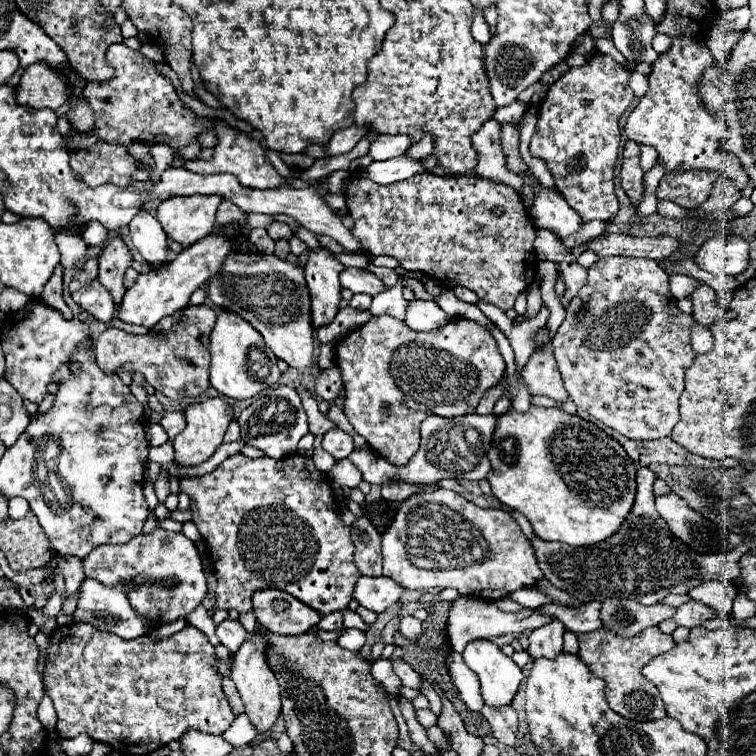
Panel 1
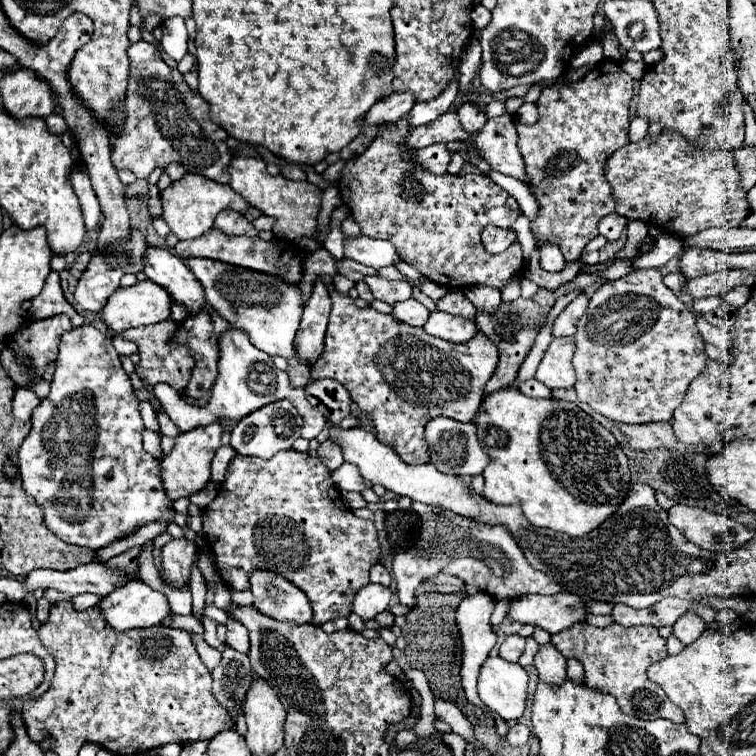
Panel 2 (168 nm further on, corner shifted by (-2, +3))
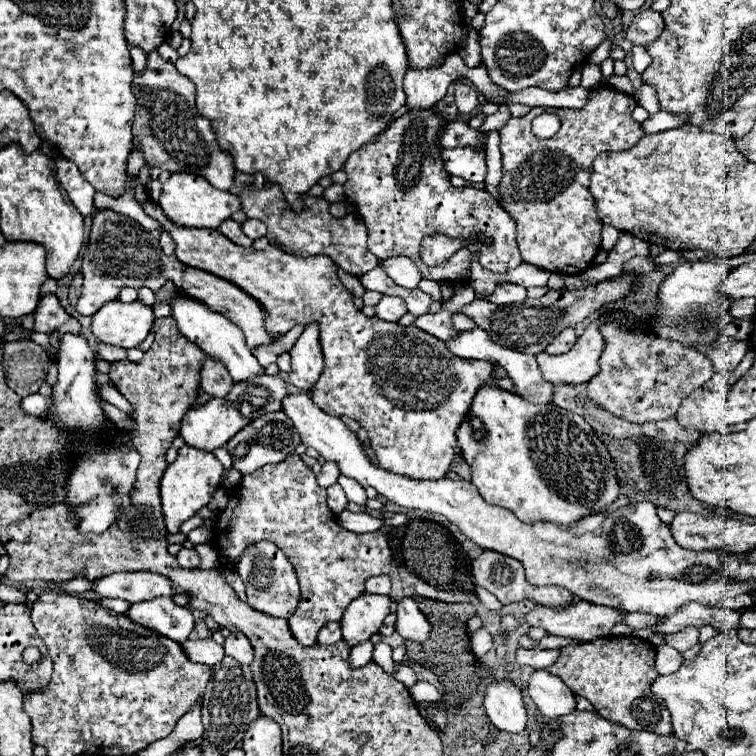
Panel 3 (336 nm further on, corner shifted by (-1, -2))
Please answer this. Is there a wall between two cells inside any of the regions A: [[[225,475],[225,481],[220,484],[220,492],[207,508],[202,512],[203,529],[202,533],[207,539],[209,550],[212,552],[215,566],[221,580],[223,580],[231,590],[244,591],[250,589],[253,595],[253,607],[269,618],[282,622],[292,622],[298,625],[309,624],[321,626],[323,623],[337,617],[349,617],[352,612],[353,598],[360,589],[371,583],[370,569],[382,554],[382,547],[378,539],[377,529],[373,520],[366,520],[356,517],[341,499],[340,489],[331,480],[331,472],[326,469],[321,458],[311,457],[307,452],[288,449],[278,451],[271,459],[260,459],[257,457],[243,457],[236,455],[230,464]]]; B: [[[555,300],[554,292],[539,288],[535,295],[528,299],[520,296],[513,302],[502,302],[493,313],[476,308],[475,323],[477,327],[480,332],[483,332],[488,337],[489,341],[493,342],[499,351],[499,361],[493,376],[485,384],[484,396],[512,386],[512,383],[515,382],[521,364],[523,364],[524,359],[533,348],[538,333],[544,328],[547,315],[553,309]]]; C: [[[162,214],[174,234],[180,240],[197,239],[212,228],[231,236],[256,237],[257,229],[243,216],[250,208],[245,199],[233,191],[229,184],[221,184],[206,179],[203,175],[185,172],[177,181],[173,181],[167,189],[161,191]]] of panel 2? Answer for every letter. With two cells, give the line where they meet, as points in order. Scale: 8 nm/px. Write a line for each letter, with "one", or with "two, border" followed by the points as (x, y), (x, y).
A: two, border (250, 588), (248, 575), (253, 570), (268, 569), (284, 576), (310, 602), (311, 622)
B: one
C: two, border (241, 213), (229, 208), (224, 209), (214, 219), (214, 227)

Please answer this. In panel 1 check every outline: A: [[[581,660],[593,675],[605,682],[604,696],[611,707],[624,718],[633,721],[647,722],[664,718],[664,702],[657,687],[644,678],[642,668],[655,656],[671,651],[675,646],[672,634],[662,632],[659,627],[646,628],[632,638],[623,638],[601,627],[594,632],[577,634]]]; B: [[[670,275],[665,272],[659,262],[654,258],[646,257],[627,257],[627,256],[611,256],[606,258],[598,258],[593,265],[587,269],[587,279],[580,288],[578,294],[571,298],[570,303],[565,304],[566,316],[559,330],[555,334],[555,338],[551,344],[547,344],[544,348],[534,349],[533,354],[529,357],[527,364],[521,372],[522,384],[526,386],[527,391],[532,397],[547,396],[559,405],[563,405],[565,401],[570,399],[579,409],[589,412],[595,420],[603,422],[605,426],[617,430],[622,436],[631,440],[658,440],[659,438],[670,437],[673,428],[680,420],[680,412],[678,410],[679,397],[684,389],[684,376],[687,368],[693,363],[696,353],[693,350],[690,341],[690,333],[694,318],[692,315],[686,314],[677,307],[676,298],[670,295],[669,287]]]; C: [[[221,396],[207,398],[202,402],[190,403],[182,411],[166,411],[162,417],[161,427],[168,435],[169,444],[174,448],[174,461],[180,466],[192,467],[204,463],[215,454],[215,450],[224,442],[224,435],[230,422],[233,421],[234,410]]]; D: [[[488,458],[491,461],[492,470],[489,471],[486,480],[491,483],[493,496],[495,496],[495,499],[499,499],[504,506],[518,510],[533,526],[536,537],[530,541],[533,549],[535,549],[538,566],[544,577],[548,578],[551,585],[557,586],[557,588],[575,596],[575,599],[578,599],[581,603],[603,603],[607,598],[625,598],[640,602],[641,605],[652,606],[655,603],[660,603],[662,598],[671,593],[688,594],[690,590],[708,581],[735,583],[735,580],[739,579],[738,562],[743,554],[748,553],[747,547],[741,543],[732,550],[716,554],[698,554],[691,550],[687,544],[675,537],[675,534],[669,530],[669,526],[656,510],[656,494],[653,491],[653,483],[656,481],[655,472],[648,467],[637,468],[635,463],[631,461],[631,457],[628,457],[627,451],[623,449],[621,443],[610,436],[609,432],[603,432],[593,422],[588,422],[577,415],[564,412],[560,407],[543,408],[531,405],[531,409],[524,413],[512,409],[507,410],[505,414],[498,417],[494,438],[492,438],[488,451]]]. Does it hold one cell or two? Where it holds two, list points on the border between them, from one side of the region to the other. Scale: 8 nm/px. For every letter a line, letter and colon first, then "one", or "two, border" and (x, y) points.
A: one
B: two, border (551, 343), (552, 353), (562, 384), (570, 398)
C: two, border (182, 411), (185, 418), (185, 427), (172, 440), (171, 444)
D: two, border (637, 468), (634, 501), (615, 533), (603, 541), (582, 546), (536, 537)

